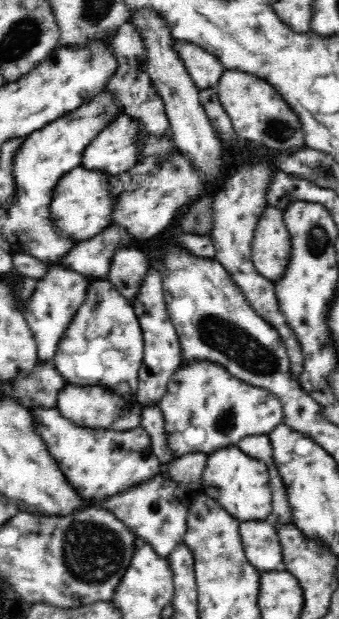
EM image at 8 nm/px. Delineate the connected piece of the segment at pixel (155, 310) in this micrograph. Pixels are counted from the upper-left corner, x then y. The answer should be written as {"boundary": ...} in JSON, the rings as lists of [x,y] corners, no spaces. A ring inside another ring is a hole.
{"boundary":[[[151,267],[149,271],[147,271],[143,283],[141,294],[129,299],[131,305],[134,307],[135,313],[139,316],[145,342],[144,358],[139,369],[137,401],[142,406],[155,407],[155,405],[158,406],[159,401],[163,399],[168,381],[171,379],[173,372],[182,363],[183,350],[181,349],[176,327],[168,316],[161,272]]]}

